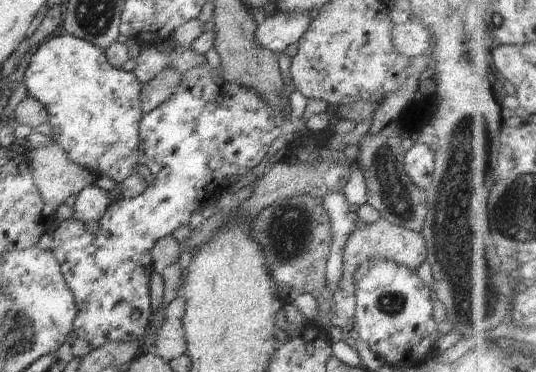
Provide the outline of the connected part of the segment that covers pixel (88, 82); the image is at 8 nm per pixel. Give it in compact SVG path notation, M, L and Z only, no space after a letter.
M69 34L51 37L39 45L31 56L24 73L24 87L27 95L45 106L52 127L52 141L62 145L71 161L91 170L97 178L107 175L117 185L137 172L138 129L144 114L140 104L142 85L133 72L112 66L104 50Z

